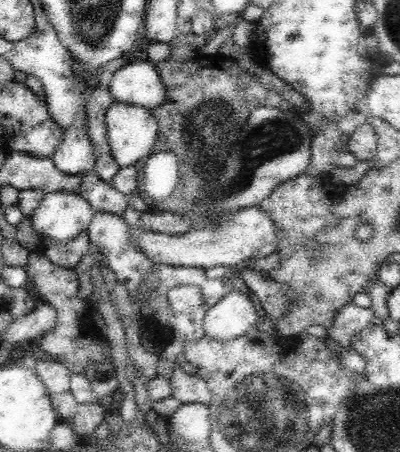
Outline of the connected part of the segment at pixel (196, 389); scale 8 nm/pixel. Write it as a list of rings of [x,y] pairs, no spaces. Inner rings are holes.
[[[178,363],[172,371],[170,384],[174,390],[172,395],[183,404],[202,403],[209,406],[211,403],[211,392],[209,392],[207,382],[198,373],[195,375],[186,373]]]

